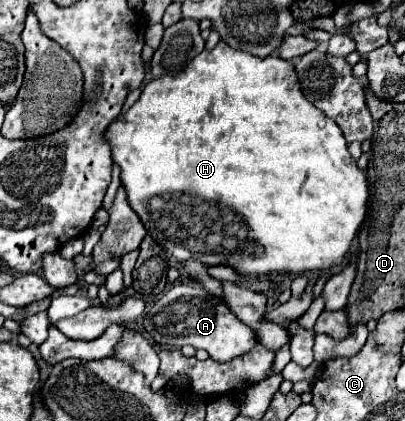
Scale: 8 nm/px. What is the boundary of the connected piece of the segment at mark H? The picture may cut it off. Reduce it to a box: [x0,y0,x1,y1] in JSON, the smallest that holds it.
[105,41,367,277]

